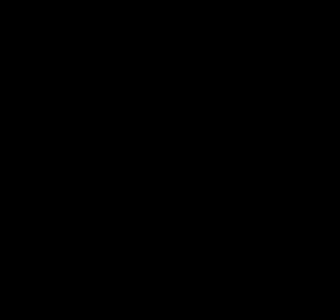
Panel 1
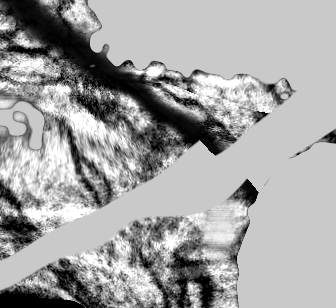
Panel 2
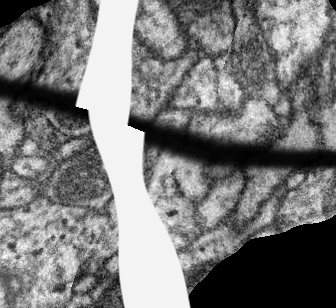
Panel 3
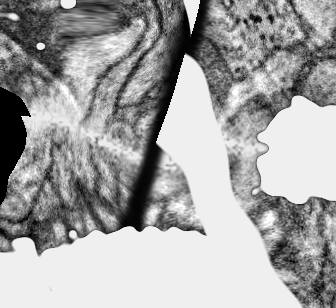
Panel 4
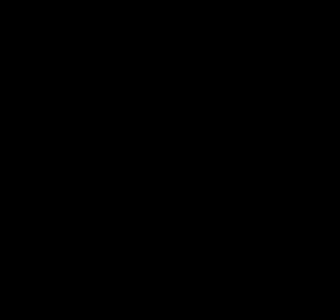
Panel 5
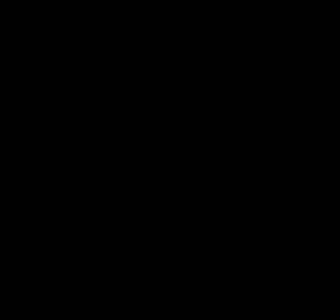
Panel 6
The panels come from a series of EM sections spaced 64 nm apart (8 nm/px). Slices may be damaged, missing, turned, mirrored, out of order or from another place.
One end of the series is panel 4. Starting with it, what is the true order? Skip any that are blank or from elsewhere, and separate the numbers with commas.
4, 2, 3

